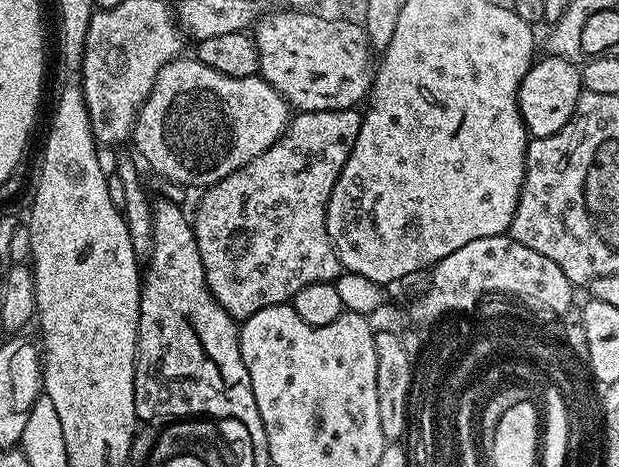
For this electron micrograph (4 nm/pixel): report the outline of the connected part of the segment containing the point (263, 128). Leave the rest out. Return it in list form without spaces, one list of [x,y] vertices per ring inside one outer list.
[[[180,56],[175,58],[169,64],[165,64],[161,68],[161,72],[155,78],[153,88],[147,97],[147,103],[139,109],[139,116],[133,131],[133,143],[139,149],[139,154],[163,177],[168,183],[178,183],[184,188],[190,186],[199,186],[198,188],[206,188],[212,186],[214,182],[220,182],[225,176],[229,176],[233,172],[237,172],[237,168],[241,168],[245,164],[249,164],[249,160],[255,159],[257,156],[264,154],[273,143],[278,142],[291,119],[290,103],[281,97],[271,84],[269,84],[260,75],[249,78],[238,78],[237,76],[225,76],[221,72],[217,72],[213,68],[209,68],[204,62],[199,61],[198,57]]]

